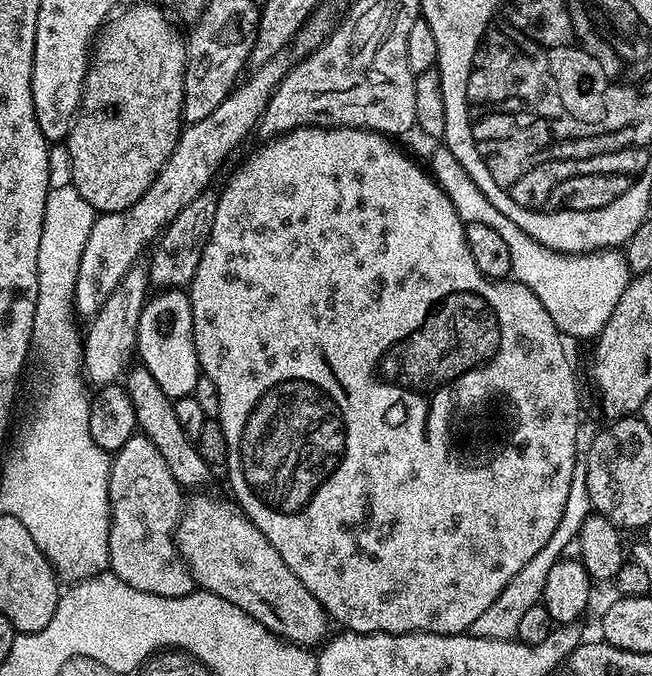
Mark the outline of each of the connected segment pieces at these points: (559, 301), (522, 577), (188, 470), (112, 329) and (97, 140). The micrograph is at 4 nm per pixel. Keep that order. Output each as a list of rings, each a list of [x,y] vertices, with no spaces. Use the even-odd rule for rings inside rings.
[[[447,146],[432,156],[430,175],[440,189],[450,198],[454,210],[460,215],[465,225],[482,222],[486,226],[498,230],[498,235],[506,242],[510,249],[510,266],[515,283],[525,284],[529,290],[546,306],[550,318],[554,318],[554,326],[565,337],[577,336],[580,340],[591,341],[610,322],[610,314],[614,314],[614,306],[618,306],[618,298],[626,290],[630,273],[625,257],[616,250],[601,250],[589,254],[563,254],[554,252],[531,240],[506,214],[502,214],[478,190],[478,186],[466,174],[466,170],[454,158],[454,154]]]
[[[577,455],[574,462],[574,474],[570,478],[570,494],[566,497],[566,506],[562,510],[562,522],[558,522],[558,527],[554,529],[554,534],[548,539],[546,546],[542,546],[542,550],[538,550],[538,554],[534,554],[534,558],[530,558],[530,562],[526,562],[526,566],[522,566],[522,570],[518,570],[518,574],[514,574],[514,578],[510,578],[506,590],[502,590],[502,594],[498,594],[498,598],[494,598],[494,602],[490,602],[488,609],[472,623],[471,635],[491,640],[515,640],[519,622],[526,615],[526,610],[530,610],[530,606],[543,601],[546,578],[549,576],[551,568],[567,553],[564,551],[571,544],[573,547],[582,526],[594,512],[586,486],[587,469],[587,455]]]
[[[142,366],[133,367],[127,373],[126,387],[130,394],[130,402],[134,402],[137,429],[143,436],[150,438],[154,446],[158,446],[158,454],[166,458],[166,466],[170,466],[170,474],[174,474],[181,489],[189,490],[188,488],[196,488],[199,484],[206,483],[210,475],[208,464],[202,458],[202,454],[198,454],[196,445],[188,437],[186,430],[182,430],[182,422],[178,422],[178,414],[174,414],[174,402],[165,394],[162,386],[154,382],[154,374],[150,374],[150,370]]]
[[[133,266],[112,291],[110,298],[106,298],[103,306],[91,317],[92,325],[88,330],[86,328],[82,336],[84,345],[82,376],[93,389],[99,390],[108,384],[115,384],[129,371],[133,363],[131,360],[137,355],[138,322],[142,318],[144,301],[149,299],[149,296],[147,267]]]
[[[152,4],[125,7],[105,23],[90,60],[88,77],[84,80],[80,110],[72,121],[72,131],[66,141],[68,164],[72,167],[70,183],[100,214],[125,212],[146,194],[146,190],[150,190],[154,178],[162,166],[166,166],[182,131],[186,44],[172,29],[173,21],[164,9]]]

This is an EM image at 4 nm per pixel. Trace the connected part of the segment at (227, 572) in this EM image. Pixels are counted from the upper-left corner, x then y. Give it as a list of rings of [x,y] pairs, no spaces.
[[[196,496],[193,500],[191,497],[175,537],[179,557],[187,564],[192,572],[193,581],[203,591],[218,594],[218,598],[234,602],[238,610],[246,610],[250,618],[262,622],[266,630],[270,630],[289,644],[299,644],[301,648],[312,650],[325,643],[329,635],[328,613],[324,611],[318,598],[314,598],[314,594],[310,594],[310,590],[302,586],[294,570],[290,570],[290,566],[282,562],[282,554],[278,554],[278,550],[270,546],[262,530],[258,530],[258,526],[254,526],[254,522],[249,520],[239,507],[230,502],[226,504],[218,500],[207,500],[204,496]]]

